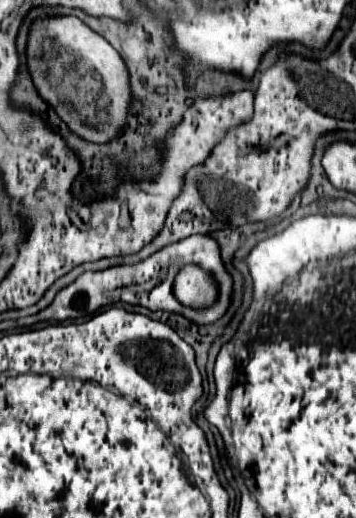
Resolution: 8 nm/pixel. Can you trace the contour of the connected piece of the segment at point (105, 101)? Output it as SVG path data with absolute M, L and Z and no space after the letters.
M74 16L46 18L46 20L38 20L32 26L26 54L28 54L28 66L40 96L54 106L56 114L70 126L72 132L98 144L108 142L118 134L120 126L128 116L130 80L120 54L102 36L92 32L86 24L82 24Z

